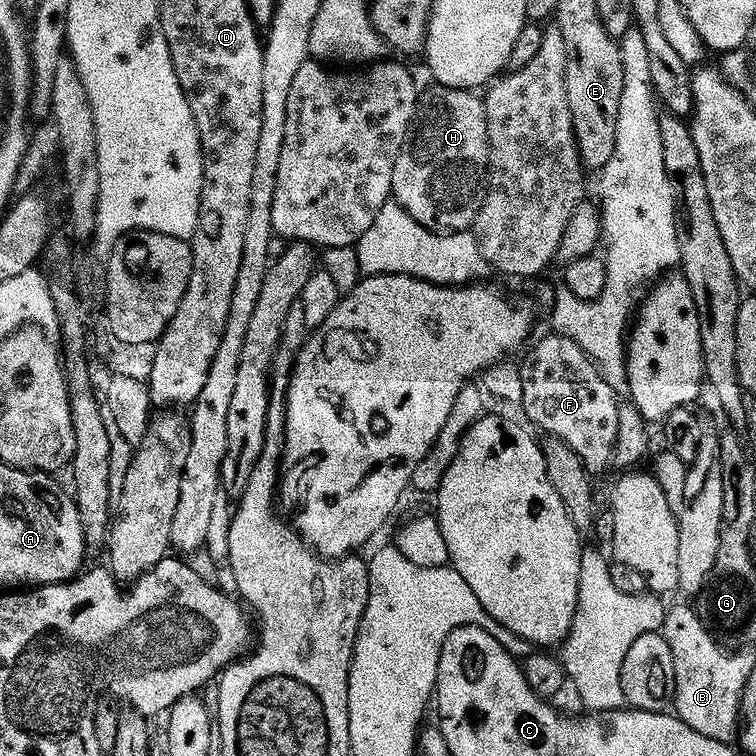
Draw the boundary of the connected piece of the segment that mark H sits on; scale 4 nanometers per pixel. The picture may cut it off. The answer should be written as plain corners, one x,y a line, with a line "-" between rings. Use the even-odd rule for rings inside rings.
439,86
433,87
433,89
429,96
427,93
423,97
422,103
417,107
416,119
410,129
409,138
404,143
398,162
394,166
392,196
395,203
401,204
406,210
406,214
410,214
410,218
414,218
414,222
426,226
431,232
439,232
441,234
466,232
475,225
478,214
484,205
484,199
488,196
488,177
490,173
488,171
488,123
486,122
486,110
484,109
483,99
475,91
462,88
442,88

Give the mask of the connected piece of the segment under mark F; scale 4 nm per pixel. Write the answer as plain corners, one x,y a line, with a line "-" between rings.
551,334
536,345
520,364
524,403
522,411
528,415
529,425
537,424
548,436
556,436
588,469
589,473
611,469
619,436
618,394
602,378
596,363
570,338

